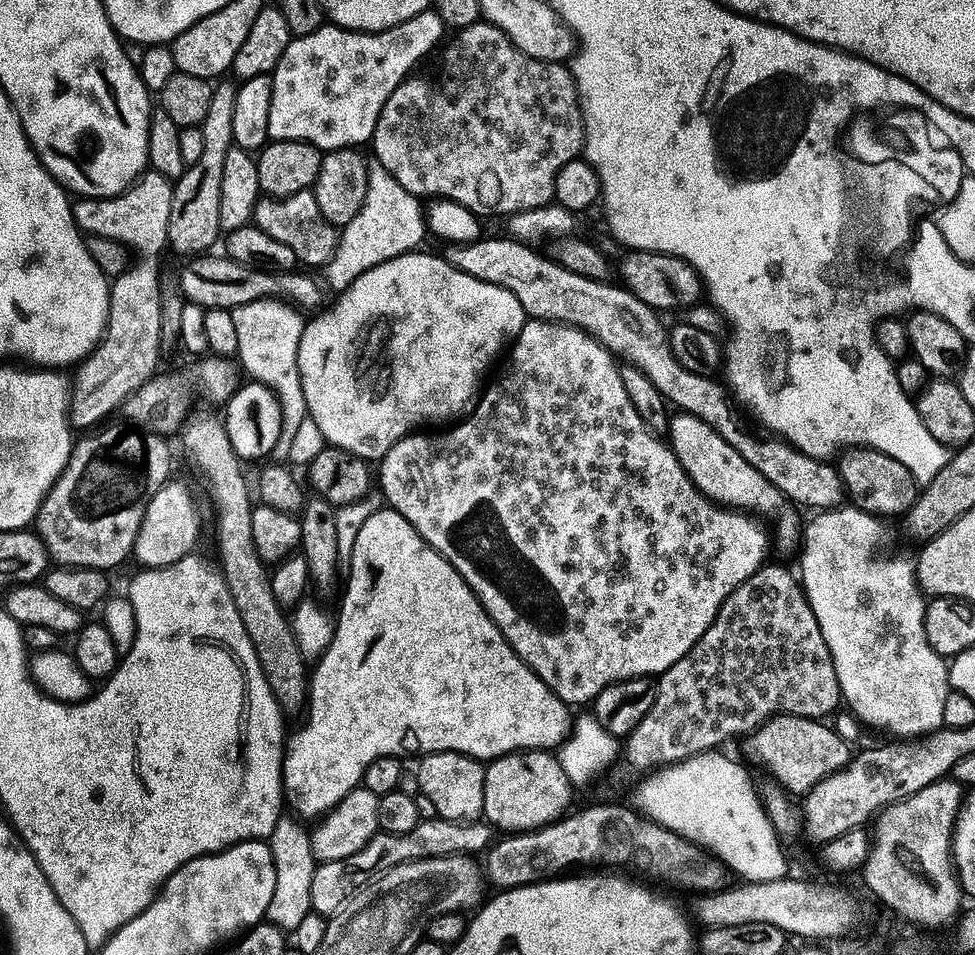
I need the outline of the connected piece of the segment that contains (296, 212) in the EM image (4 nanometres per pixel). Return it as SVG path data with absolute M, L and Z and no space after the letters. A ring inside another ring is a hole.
M315 191L299 192L285 200L261 199L254 213L255 227L260 228L270 238L282 242L282 246L290 246L294 250L297 261L309 269L323 269L334 258L336 247L340 245L340 232L337 225L329 222L318 206Z

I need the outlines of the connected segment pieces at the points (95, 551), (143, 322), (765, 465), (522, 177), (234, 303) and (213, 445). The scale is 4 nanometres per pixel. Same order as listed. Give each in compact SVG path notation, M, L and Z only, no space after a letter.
M124 422L109 423L75 445L65 472L49 490L37 514L34 528L42 538L53 565L108 572L127 562L135 550L146 510L154 496L173 479L172 448L167 439Z
M148 170L121 196L111 196L105 200L80 198L73 203L72 213L81 233L110 238L128 249L134 257L134 263L128 271L117 280L111 281L106 338L100 341L100 347L88 357L86 366L81 367L80 374L74 378L71 405L73 429L92 430L103 425L121 411L123 404L136 391L146 386L161 371L160 255L163 254L164 248L166 252L169 247L168 226L175 193L173 181Z
M481 238L472 244L451 245L447 249L449 252L446 253L446 259L458 270L470 274L470 278L478 278L502 290L510 290L510 294L514 294L514 298L522 302L525 317L532 320L545 320L551 324L564 324L568 328L581 328L586 335L599 340L602 347L608 349L613 357L621 361L629 360L638 371L644 372L645 378L676 407L676 410L689 412L694 418L702 418L702 422L718 430L718 434L722 434L722 438L726 438L726 442L730 442L730 446L734 446L734 450L738 450L738 454L742 454L742 458L746 458L746 462L750 462L750 466L754 466L754 470L758 470L758 474L762 474L762 478L766 478L773 484L791 503L793 500L804 508L816 508L815 510L835 510L845 505L846 491L839 469L831 463L821 462L802 454L782 439L773 438L768 434L755 436L752 433L753 425L734 403L729 389L721 381L720 385L718 381L711 380L713 378L711 375L686 370L682 362L674 356L669 340L669 329L664 328L663 322L659 320L661 317L655 309L640 301L619 283L591 280L582 274L574 274L556 263L555 259L548 257L547 260L546 257L539 256L535 252L537 250L535 247L521 244L519 240L503 239Z
M472 22L455 33L456 41L443 49L444 61L440 64L440 73L433 80L404 81L394 94L390 94L390 102L382 110L382 118L378 120L376 133L370 141L370 148L376 151L375 163L380 164L394 178L398 178L398 186L417 198L436 196L440 200L452 200L466 210L470 210L477 218L484 216L504 216L511 218L519 212L533 212L539 208L547 208L556 200L556 183L559 172L568 164L581 159L584 150L584 109L580 104L580 91L576 80L572 77L571 67L563 63L548 64L528 57L522 50L512 44L511 38L501 29L487 22Z
M208 258L193 259L189 263L193 264L178 278L178 285L185 301L194 303L205 310L212 310L212 308L235 310L259 300L283 300L284 303L292 305L297 310L303 310L305 313L312 311L315 313L325 307L325 285L319 279L316 281L314 277L307 276L307 274L312 275L307 271L260 272L257 268L242 266L231 258L223 258L224 260L204 259Z
M193 411L189 415L182 431L184 448L196 459L197 464L208 472L208 484L212 487L216 512L220 515L220 558L224 562L222 575L246 631L250 634L254 650L258 652L262 670L265 671L281 708L288 712L296 712L299 708L301 711L308 698L310 668L300 652L296 635L292 633L289 617L275 597L269 569L254 546L252 492L248 489L248 480L244 477L243 470L240 469L243 468L242 462L236 457L234 446L230 446L221 413L216 412Z

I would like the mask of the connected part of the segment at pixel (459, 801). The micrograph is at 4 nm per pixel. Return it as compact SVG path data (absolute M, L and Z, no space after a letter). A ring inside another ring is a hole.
M433 752L425 755L419 764L416 780L420 783L420 792L432 803L432 808L436 811L433 813L439 819L470 824L483 817L486 802L486 774L485 765L481 761L457 752Z

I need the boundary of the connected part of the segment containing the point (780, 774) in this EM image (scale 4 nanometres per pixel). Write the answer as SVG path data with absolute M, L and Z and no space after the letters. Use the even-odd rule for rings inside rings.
M781 714L767 720L757 732L743 741L744 752L757 760L771 779L789 794L807 794L824 779L842 771L854 757L849 741L836 733L835 727L818 720L807 720L801 716Z

